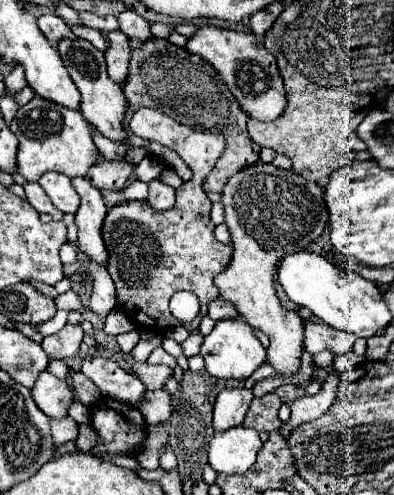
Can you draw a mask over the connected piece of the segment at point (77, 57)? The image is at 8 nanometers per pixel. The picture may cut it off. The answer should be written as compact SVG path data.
M60 39L58 41L58 53L74 81L74 85L78 87L82 99L80 99L80 113L84 115L84 119L88 123L92 123L96 129L102 131L102 135L106 135L108 139L116 141L116 143L124 143L124 129L122 129L122 119L124 119L124 111L126 111L126 99L124 93L120 89L118 83L114 83L108 77L106 71L106 61L104 61L104 53L98 51L90 41L86 39Z

